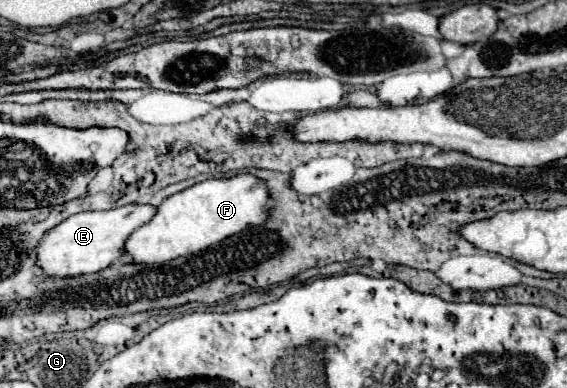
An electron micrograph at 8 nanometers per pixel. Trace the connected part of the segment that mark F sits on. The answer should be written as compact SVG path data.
M246 173L232 179L208 179L164 199L154 217L126 239L124 251L128 257L132 257L130 263L164 265L182 255L204 251L248 225L266 221L266 217L268 193L262 179Z

